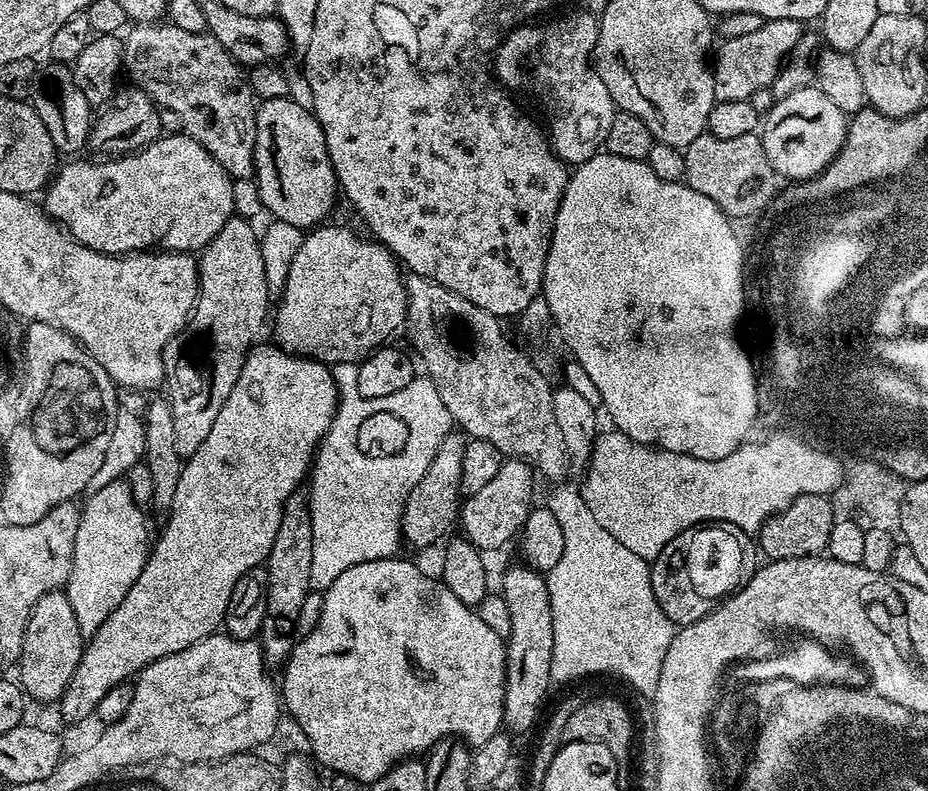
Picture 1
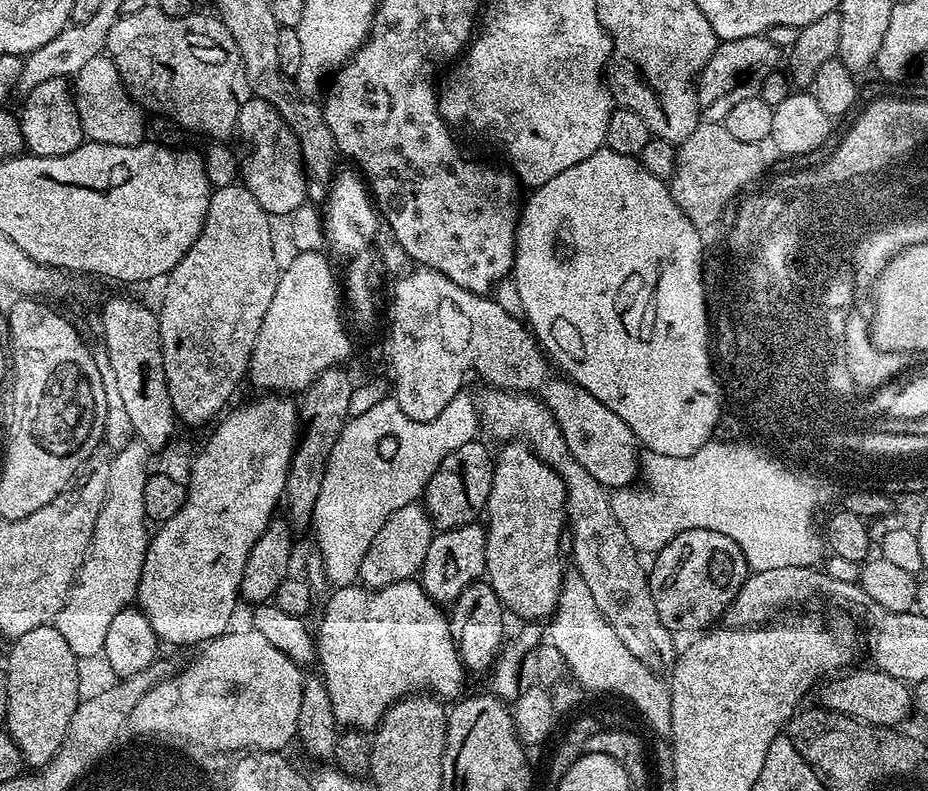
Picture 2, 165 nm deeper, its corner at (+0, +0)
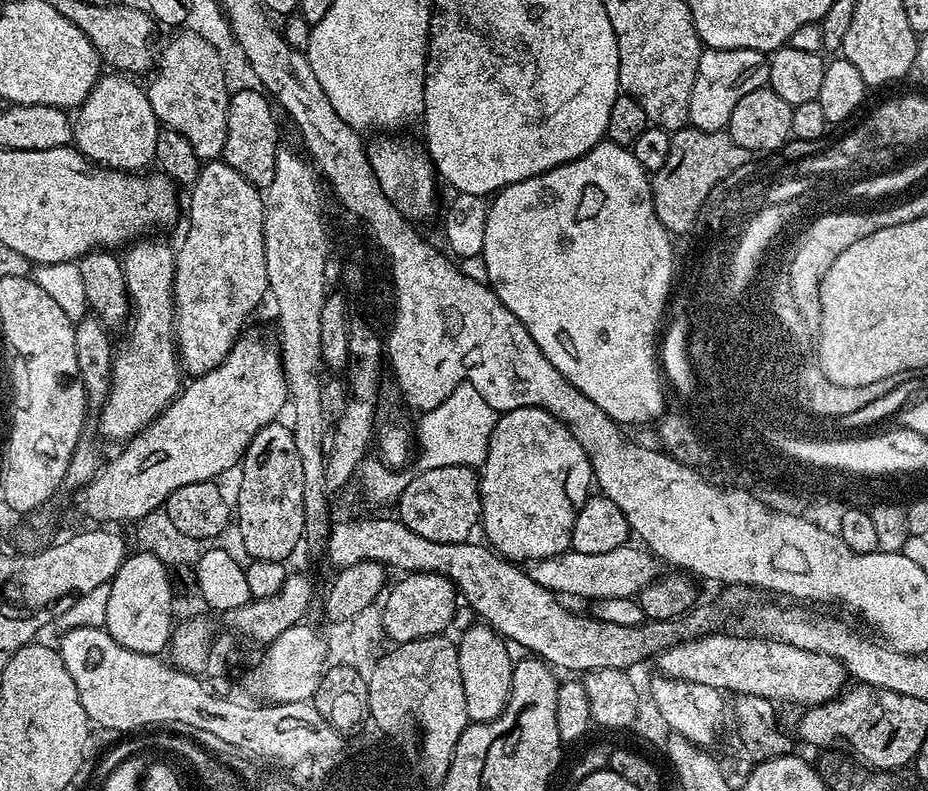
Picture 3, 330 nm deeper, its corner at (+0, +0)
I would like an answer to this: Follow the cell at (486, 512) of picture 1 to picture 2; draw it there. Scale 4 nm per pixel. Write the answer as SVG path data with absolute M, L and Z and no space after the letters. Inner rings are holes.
M473 522L463 524L457 528L446 528L437 531L430 542L430 550L426 550L426 562L420 567L418 573L418 582L423 586L424 592L430 597L436 605L451 606L466 590L466 586L477 583L485 575L484 567L486 566L486 538L487 531L483 527L479 528L479 523Z

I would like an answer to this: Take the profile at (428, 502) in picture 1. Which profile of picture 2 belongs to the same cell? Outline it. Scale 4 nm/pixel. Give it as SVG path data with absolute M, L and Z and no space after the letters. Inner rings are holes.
M423 503L407 504L390 518L374 534L374 542L370 542L370 550L362 557L359 583L366 588L381 588L394 582L411 580L426 562L426 550L430 550L430 542L434 535L434 525Z

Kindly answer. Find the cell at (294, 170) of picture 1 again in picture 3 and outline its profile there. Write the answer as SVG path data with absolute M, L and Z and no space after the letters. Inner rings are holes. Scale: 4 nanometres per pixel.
M242 90L228 97L228 117L226 118L226 146L222 157L242 178L257 186L266 186L274 178L276 152L282 147L280 128L272 113L274 104L263 91Z

